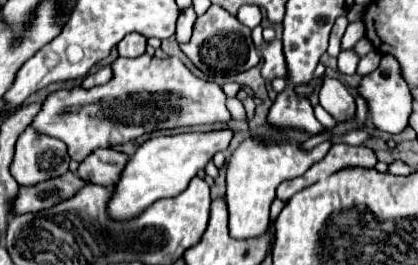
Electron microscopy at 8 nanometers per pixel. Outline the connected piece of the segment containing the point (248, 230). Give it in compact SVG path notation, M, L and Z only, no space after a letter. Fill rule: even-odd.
M247 139L239 145L227 163L227 211L229 211L229 233L237 239L261 237L269 227L269 209L275 199L275 189L281 181L303 175L315 161L321 161L329 151L329 143L317 145L305 153L299 145L261 145L257 139Z

